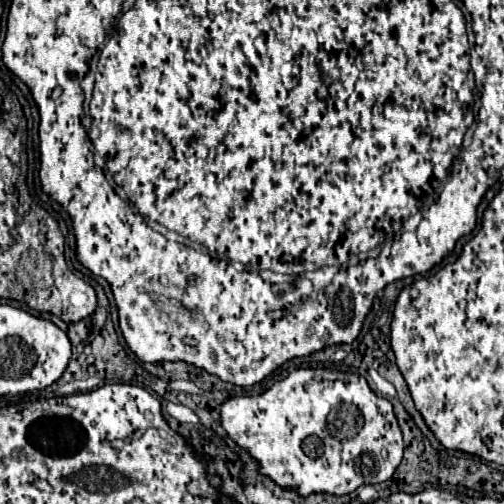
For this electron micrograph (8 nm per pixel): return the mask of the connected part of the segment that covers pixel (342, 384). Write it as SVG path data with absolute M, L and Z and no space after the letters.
M297 369L261 395L227 399L221 403L219 413L225 433L243 447L253 461L257 461L259 473L269 477L275 485L295 489L301 497L313 493L349 495L365 483L387 481L403 459L405 443L393 405L389 399L377 397L369 389L367 379L355 373L341 373L335 369Z

